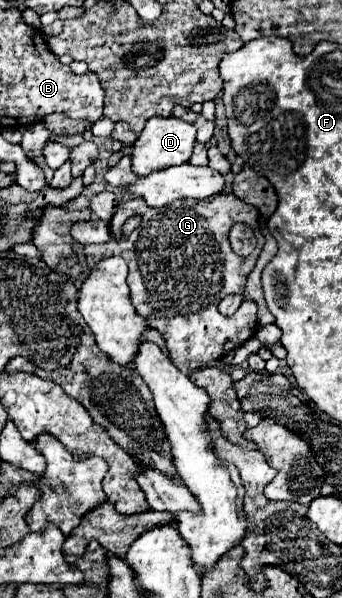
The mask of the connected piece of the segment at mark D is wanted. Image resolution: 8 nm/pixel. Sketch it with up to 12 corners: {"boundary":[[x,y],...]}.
{"boundary":[[151,117],[133,143],[133,173],[187,163],[197,129]]}

